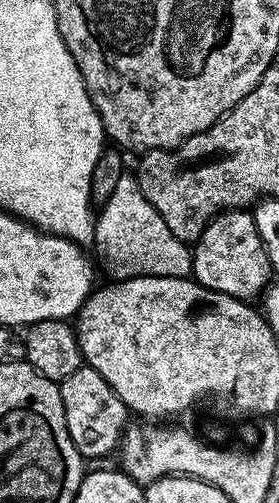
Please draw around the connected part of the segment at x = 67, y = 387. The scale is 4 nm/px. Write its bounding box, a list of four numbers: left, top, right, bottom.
[58,366,128,458]

